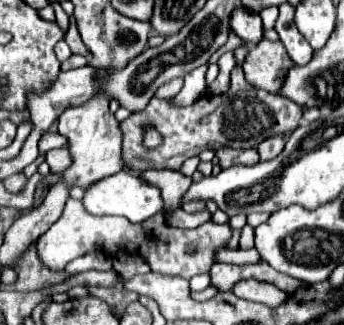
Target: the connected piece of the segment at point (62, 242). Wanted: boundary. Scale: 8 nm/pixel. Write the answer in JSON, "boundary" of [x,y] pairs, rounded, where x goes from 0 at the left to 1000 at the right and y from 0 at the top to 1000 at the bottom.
{"boundary":[[[198,612],[180,668],[110,735],[110,785],[116,797],[157,834],[186,828],[209,797],[238,791],[262,772],[302,772],[326,778],[337,772],[337,754],[355,754],[372,778],[413,785],[442,834],[477,840],[477,846],[517,846],[535,858],[558,858],[564,846],[605,840],[622,809],[622,778],[634,760],[651,760],[657,742],[674,729],[669,698],[605,686],[599,698],[570,705],[500,705],[477,692],[477,662],[448,668],[442,680],[419,680],[407,692],[384,692],[360,668],[279,668],[250,655],[238,643],[238,625],[221,612]]]}

